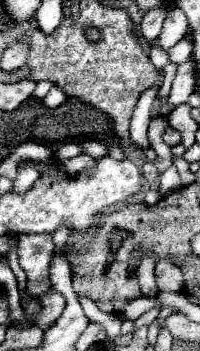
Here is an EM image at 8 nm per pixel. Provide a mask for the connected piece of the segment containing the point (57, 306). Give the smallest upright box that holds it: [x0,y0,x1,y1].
[34,290,66,330]

